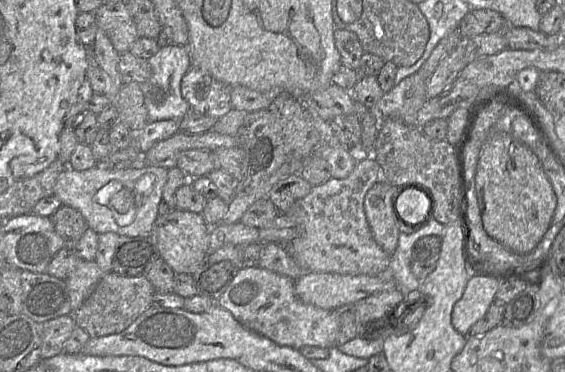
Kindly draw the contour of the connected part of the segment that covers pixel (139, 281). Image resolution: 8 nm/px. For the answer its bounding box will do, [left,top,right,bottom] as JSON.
[71,271,155,338]

